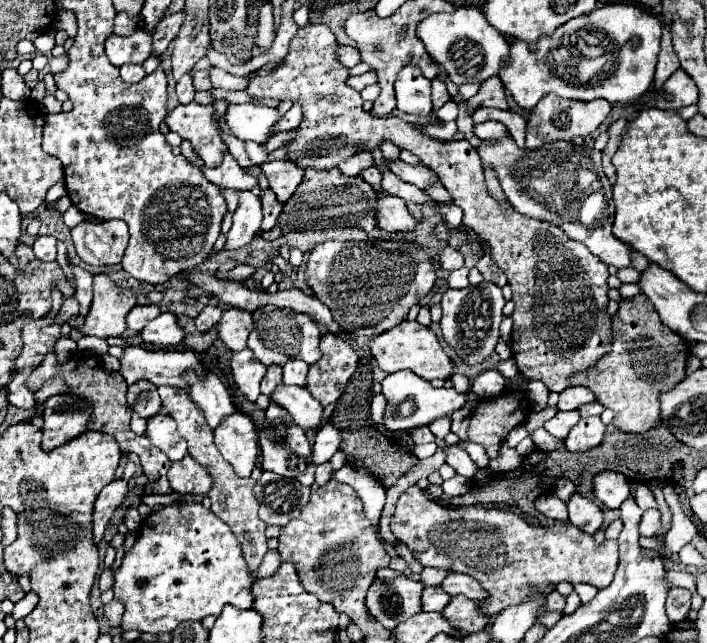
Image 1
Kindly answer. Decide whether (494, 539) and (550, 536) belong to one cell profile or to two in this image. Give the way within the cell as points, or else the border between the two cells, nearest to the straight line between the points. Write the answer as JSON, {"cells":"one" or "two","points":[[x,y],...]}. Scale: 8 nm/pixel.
{"cells":"one","points":[[522,538]]}

